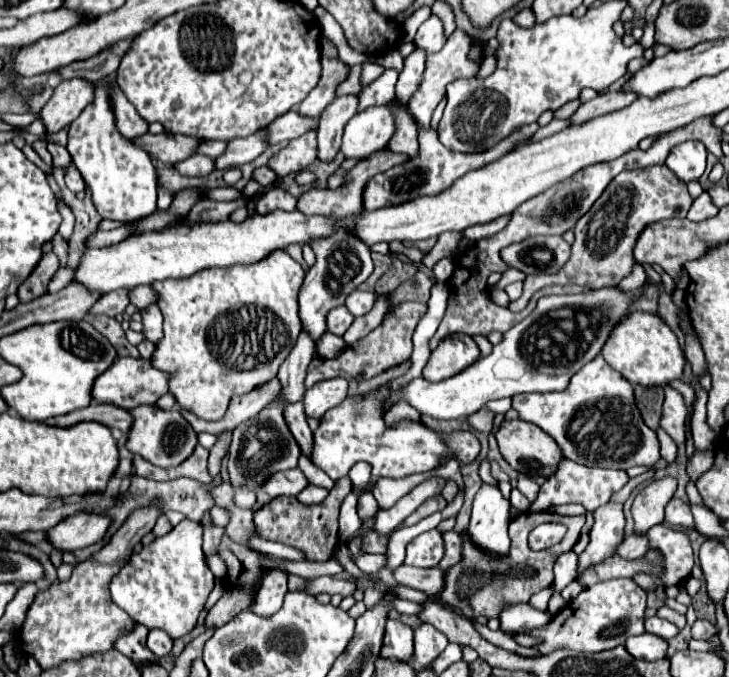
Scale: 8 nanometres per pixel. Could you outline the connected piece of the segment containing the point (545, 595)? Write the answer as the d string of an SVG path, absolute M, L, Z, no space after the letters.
M546 587L540 593L534 593L528 603L530 603L530 607L534 605L534 609L538 609L538 611L546 611L550 597L552 597L552 587Z

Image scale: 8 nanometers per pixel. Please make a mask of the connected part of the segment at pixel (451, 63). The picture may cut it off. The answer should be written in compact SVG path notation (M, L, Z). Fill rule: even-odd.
M454 29L454 33L448 37L446 45L436 51L436 53L430 53L426 57L426 71L424 71L424 77L422 77L422 83L418 85L416 93L410 97L408 101L408 107L412 111L412 115L416 117L416 123L424 129L430 129L430 121L432 121L432 113L434 109L438 107L438 103L442 101L442 97L446 95L446 85L454 79L460 79L460 77L476 77L480 67L482 67L482 61L478 63L476 59L470 57L470 51L474 47L474 35L468 35L464 33L462 29Z

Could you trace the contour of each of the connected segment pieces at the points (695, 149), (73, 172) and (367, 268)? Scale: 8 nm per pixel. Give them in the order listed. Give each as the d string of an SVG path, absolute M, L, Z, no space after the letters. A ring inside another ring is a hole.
M684 141L670 151L666 165L682 181L692 181L702 177L706 169L706 157L708 157L708 151L702 145L702 141Z
M70 163L66 169L64 169L64 179L66 179L66 187L72 191L72 193L78 193L78 191L84 191L84 179L82 175L78 173L76 165Z
M338 227L330 237L312 239L308 245L316 255L316 263L304 277L298 305L306 331L310 333L310 337L314 337L314 341L318 341L320 335L326 331L326 313L334 309L334 305L344 305L346 295L372 275L374 263L370 257L370 247L346 227Z

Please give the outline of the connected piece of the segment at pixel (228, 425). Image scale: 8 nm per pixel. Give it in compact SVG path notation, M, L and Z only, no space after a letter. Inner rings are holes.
M272 379L270 383L260 385L258 389L250 391L248 395L234 397L234 401L230 403L230 409L226 411L226 417L222 417L222 421L216 421L216 423L200 421L186 411L182 411L182 415L190 421L190 425L194 427L196 433L208 431L212 435L220 435L220 433L226 433L226 431L234 431L240 423L250 421L252 417L256 417L260 413L260 407L270 403L270 399L276 397L276 393L280 393L280 381Z

